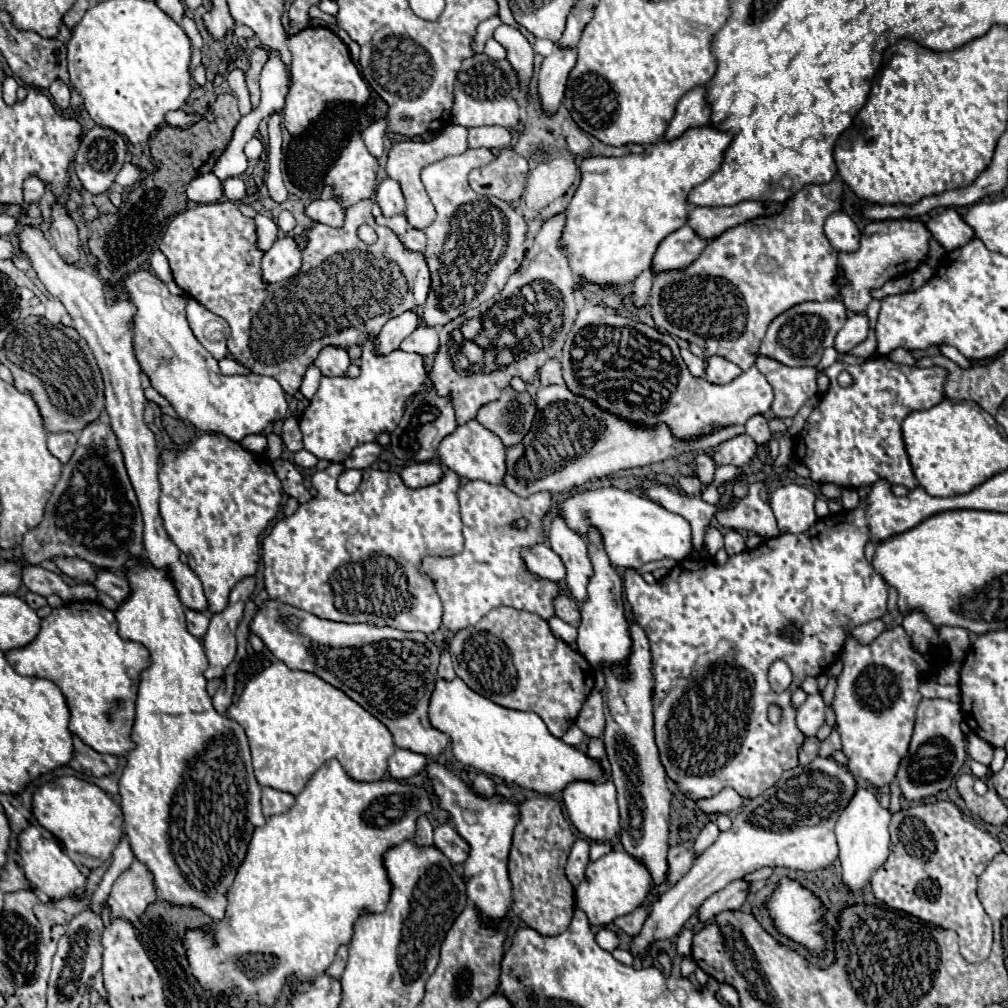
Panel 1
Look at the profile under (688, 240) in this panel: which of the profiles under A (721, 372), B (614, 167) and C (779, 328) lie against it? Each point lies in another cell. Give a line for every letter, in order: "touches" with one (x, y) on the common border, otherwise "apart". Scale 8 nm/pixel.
A: apart
B: touches (662, 240)
C: apart

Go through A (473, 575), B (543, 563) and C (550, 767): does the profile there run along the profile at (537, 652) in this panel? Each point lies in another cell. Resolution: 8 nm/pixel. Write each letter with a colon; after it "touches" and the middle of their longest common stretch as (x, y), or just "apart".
A: touches (508, 606)
B: apart
C: touches (509, 708)

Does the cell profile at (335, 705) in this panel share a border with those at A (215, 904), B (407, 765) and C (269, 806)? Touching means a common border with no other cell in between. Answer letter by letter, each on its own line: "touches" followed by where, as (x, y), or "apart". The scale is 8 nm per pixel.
A: touches (248, 746)
B: touches (388, 758)
C: touches (279, 790)

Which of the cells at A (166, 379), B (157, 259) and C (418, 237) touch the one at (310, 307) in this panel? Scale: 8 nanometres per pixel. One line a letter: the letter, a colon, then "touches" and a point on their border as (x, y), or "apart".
A: touches (270, 376)
B: touches (166, 260)
C: touches (409, 248)

